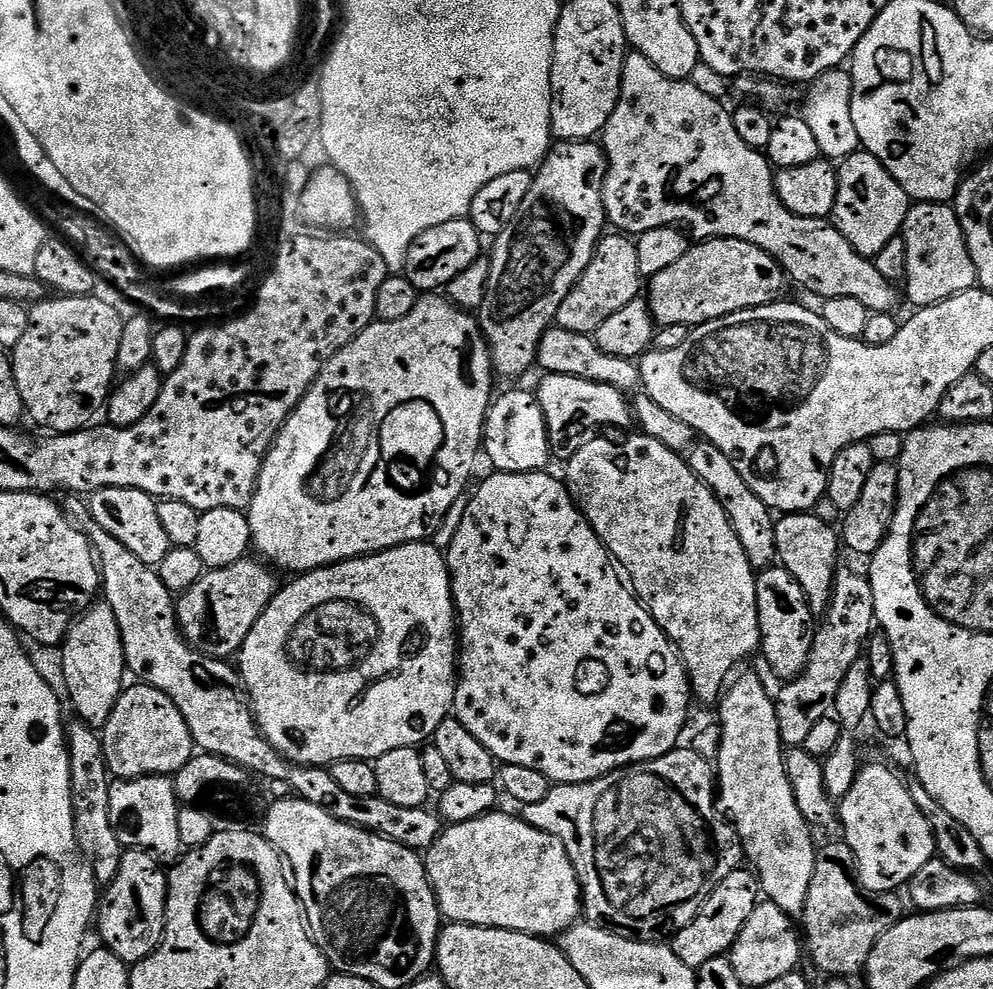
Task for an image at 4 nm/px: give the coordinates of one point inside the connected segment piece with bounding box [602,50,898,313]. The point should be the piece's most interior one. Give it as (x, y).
(675, 158)

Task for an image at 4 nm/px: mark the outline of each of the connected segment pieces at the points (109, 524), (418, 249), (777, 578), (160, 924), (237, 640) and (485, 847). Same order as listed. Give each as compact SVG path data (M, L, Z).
M103 488L91 493L87 505L98 526L102 526L106 534L114 534L114 538L118 538L118 542L122 542L130 554L142 558L142 562L158 566L173 548L158 518L158 503L150 494L133 488Z
M465 218L454 222L444 222L442 226L434 226L434 230L426 230L426 234L419 236L410 246L404 259L402 275L421 294L432 294L437 290L447 289L458 274L474 266L474 262L481 259L480 231L472 224L471 219Z
M782 566L765 568L756 577L758 594L758 626L760 627L760 652L768 668L780 682L798 679L808 665L812 639L816 637L817 621L802 586Z
M128 850L121 855L118 874L98 904L98 928L103 947L131 966L151 956L164 938L168 910L168 872L150 852Z
M245 558L225 568L205 571L204 577L176 600L180 631L184 633L185 640L204 656L235 657L246 642L246 634L250 634L254 622L258 622L266 606L276 597L277 573L267 563L252 559Z
M490 811L470 822L448 824L440 837L427 848L423 857L424 868L436 893L440 915L453 924L501 928L543 938L559 937L582 916L580 880L566 854L566 846L562 846L554 834L546 834L530 826L519 815L511 816L500 811Z

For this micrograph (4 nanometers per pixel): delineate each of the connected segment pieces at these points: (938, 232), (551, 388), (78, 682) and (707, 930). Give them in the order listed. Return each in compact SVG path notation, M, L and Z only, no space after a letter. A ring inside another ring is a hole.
M916 202L909 207L902 237L906 246L908 300L917 309L929 308L977 287L974 262L964 241L964 231L955 207L948 202Z
M545 375L543 379L540 388L535 389L536 400L542 406L542 414L548 427L548 441L557 461L571 460L576 449L586 443L584 432L598 427L599 424L605 424L608 428L633 427L634 417L629 397L614 386L586 382L582 378L569 376Z
M106 602L93 603L69 628L60 650L60 668L64 671L64 684L68 687L68 696L72 699L77 714L80 715L77 717L90 728L103 729L120 693L126 687L125 681L123 682L126 665L122 634L118 630L114 610L110 610Z
M748 866L735 868L718 885L714 894L710 894L707 902L700 907L700 913L681 932L671 937L672 952L694 970L706 966L710 958L731 953L738 934L742 934L742 926L746 926L750 914L754 914L761 900L760 882L755 871Z

